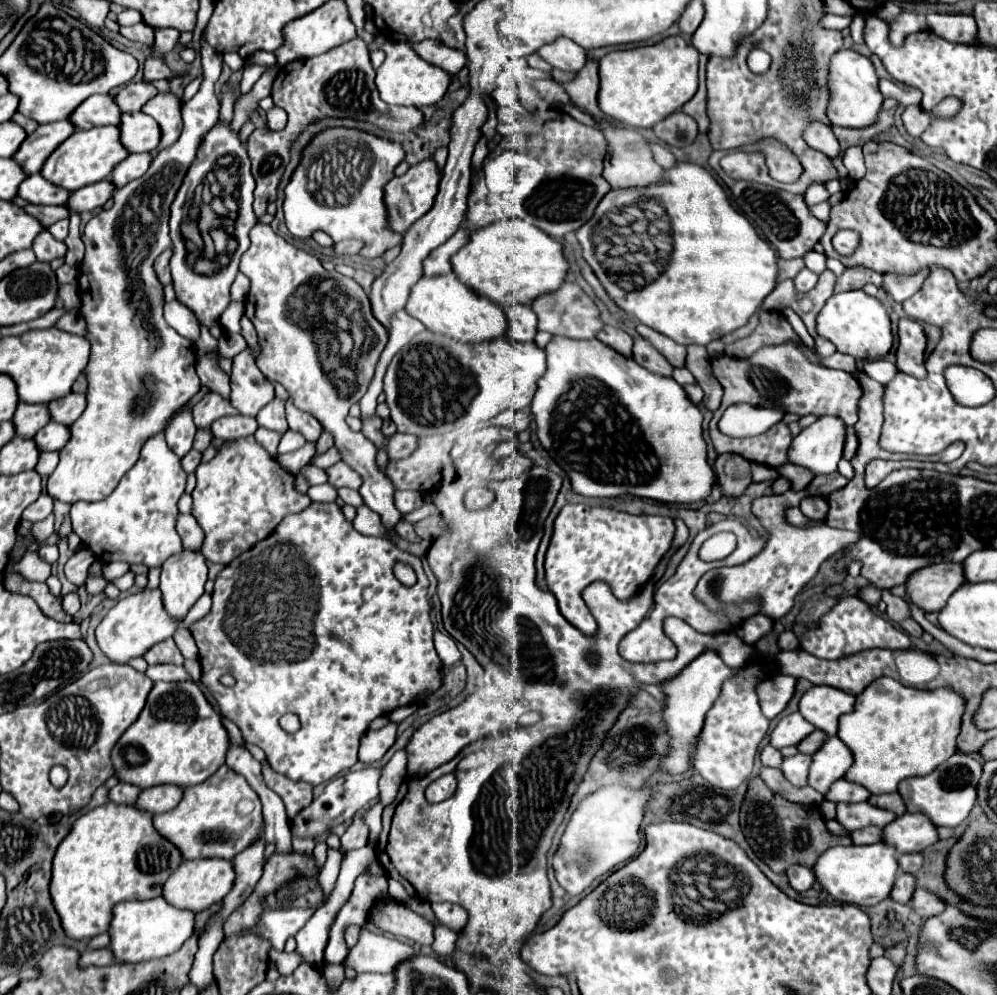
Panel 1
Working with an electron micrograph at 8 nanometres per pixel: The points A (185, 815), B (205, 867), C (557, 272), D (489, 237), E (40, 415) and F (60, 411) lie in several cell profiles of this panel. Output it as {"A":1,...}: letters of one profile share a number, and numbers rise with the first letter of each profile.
{"A":1,"B":2,"C":3,"D":3,"E":4,"F":5}

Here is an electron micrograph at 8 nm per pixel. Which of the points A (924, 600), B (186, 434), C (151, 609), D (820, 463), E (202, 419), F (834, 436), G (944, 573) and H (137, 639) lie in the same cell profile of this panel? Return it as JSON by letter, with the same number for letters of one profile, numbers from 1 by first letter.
{"A":1,"B":2,"C":3,"D":4,"E":5,"F":4,"G":1,"H":3}

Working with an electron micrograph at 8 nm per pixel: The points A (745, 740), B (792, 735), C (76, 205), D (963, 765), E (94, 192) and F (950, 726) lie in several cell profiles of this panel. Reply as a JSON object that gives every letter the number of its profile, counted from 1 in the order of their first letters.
{"A":1,"B":2,"C":3,"D":4,"E":3,"F":5}

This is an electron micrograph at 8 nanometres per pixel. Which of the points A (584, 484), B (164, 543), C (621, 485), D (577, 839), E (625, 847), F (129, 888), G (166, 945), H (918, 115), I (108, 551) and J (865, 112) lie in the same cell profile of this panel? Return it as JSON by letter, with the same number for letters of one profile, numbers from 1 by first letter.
{"A":1,"B":2,"C":1,"D":3,"E":3,"F":4,"G":5,"H":6,"I":2,"J":7}

